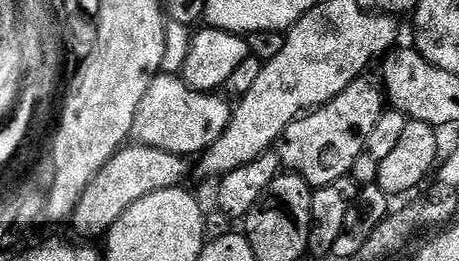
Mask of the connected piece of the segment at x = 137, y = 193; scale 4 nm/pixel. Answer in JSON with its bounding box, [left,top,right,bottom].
[73,145,187,232]

